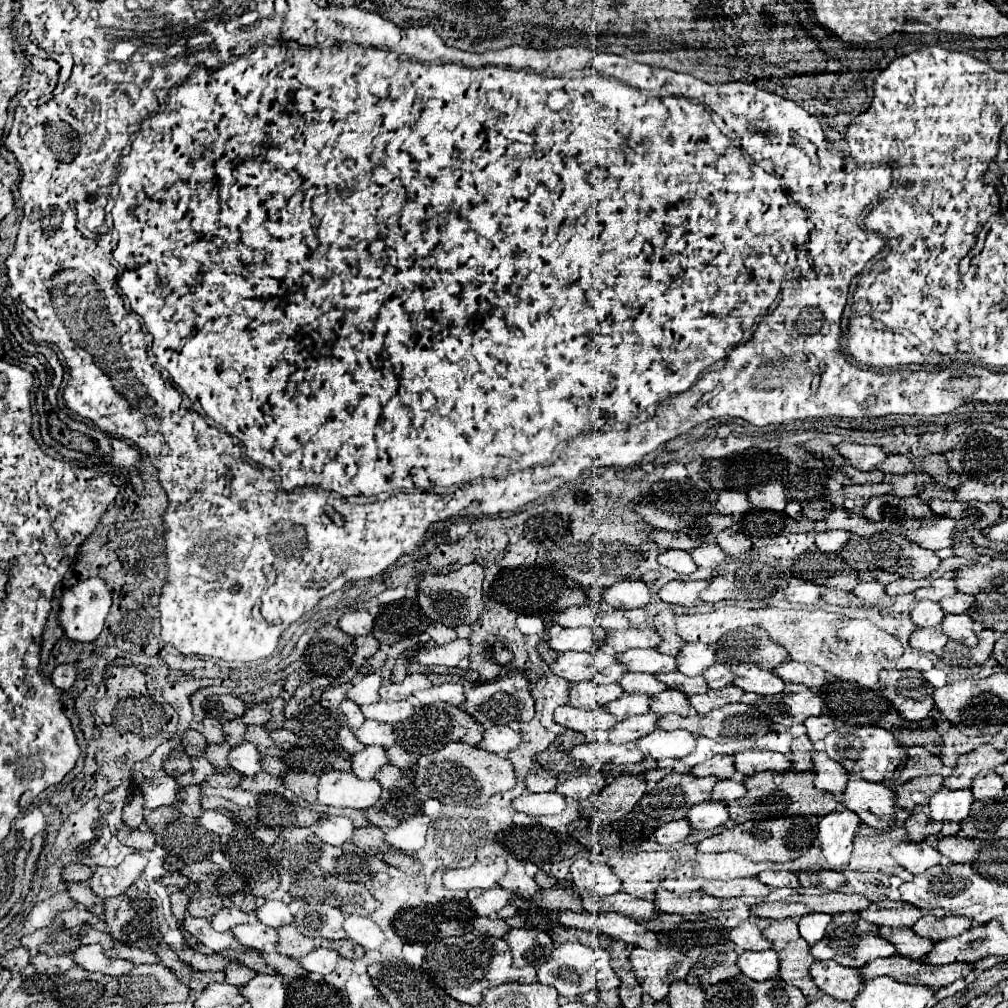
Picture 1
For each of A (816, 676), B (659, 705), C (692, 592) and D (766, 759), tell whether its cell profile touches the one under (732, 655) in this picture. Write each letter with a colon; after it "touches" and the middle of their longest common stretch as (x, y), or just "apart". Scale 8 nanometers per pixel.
A: touches (779, 664)
B: apart
C: apart
D: apart

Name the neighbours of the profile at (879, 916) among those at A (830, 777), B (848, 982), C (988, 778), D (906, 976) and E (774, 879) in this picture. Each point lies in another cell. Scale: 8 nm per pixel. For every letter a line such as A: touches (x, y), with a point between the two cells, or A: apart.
A: apart
B: apart
C: apart
D: apart
E: apart

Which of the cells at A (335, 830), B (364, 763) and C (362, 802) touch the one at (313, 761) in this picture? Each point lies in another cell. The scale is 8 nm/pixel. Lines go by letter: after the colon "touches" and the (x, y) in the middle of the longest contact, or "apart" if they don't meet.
A: apart
B: touches (351, 756)
C: touches (334, 771)

